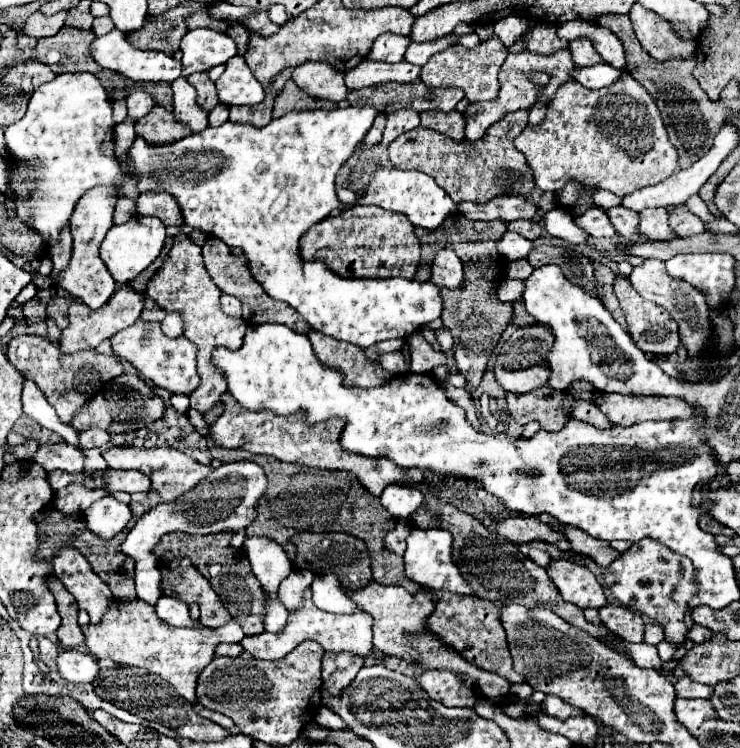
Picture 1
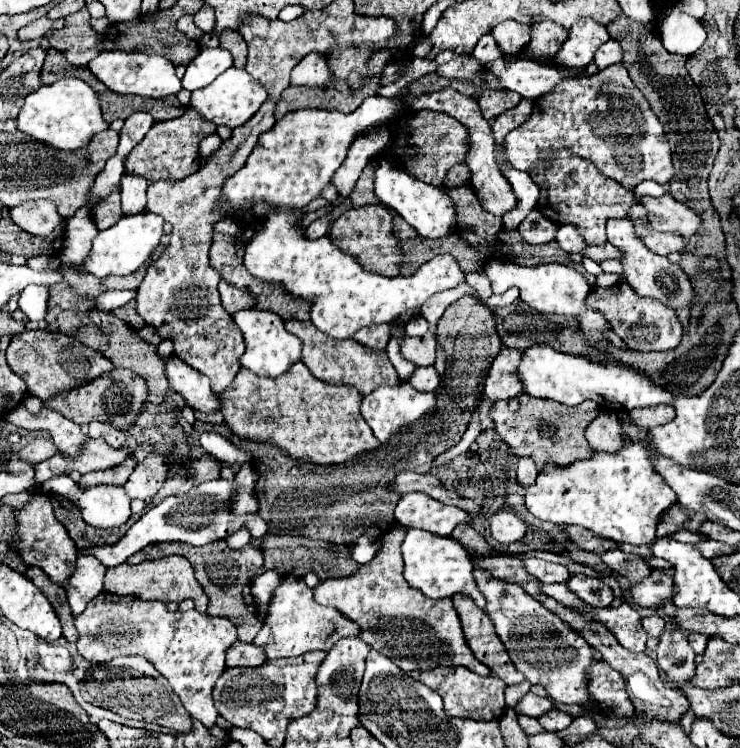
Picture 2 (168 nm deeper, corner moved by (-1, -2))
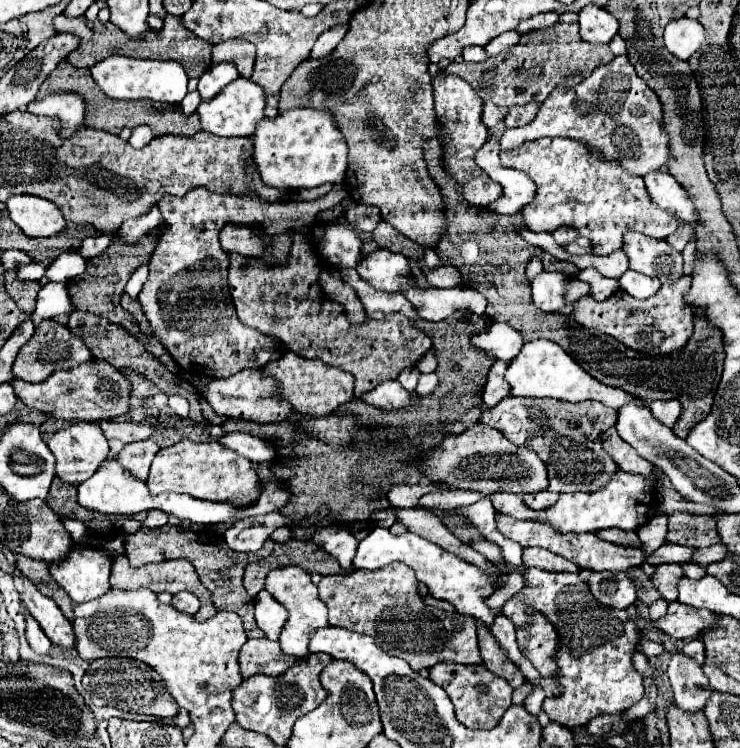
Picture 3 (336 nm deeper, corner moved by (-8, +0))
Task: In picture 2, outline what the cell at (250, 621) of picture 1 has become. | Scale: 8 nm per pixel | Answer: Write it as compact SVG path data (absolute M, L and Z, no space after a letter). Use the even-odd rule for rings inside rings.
M217 540L217 542L201 546L201 548L189 546L185 542L163 542L163 544L153 544L137 554L133 554L131 558L127 558L127 564L139 564L143 560L159 560L159 558L171 556L171 554L181 554L193 564L195 578L201 582L205 594L209 596L209 610L207 612L211 616L229 618L239 632L239 640L251 642L263 626L263 622L257 616L257 604L251 596L251 578L263 566L263 554L249 544L245 548L233 550L227 546L225 540Z

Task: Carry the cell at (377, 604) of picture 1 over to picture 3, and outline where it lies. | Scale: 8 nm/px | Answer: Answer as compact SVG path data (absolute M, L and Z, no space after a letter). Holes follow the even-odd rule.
M392 562L380 570L356 570L352 574L324 576L318 584L320 600L328 606L328 624L362 632L374 638L380 648L410 664L412 670L432 668L438 662L482 664L476 622L472 616L458 612L446 614L434 608L434 614L420 614L426 610L418 590L414 572L400 562Z

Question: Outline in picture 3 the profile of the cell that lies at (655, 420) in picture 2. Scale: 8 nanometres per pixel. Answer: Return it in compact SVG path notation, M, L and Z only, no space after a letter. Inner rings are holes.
M656 400L656 402L650 402L648 408L652 410L652 416L654 416L658 422L662 422L664 426L670 426L670 428L674 426L674 422L678 420L678 416L680 416L680 412L682 412L678 400L668 400L668 402Z

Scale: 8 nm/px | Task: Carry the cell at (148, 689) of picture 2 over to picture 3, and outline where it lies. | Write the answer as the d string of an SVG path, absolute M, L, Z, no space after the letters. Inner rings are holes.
M100 658L92 660L84 674L84 688L96 706L116 706L124 712L142 712L170 720L178 712L178 704L166 692L158 674L144 662L132 658Z

